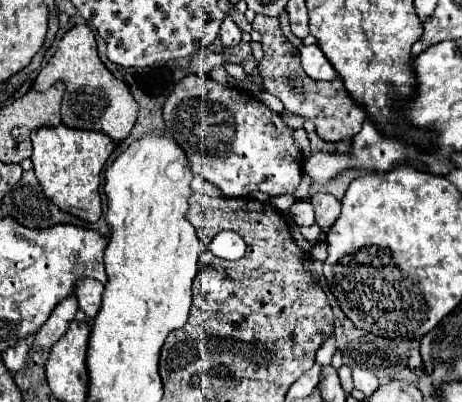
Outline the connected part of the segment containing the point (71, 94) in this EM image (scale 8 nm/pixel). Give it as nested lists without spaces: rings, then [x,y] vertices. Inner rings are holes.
[[[75,25],[73,29],[69,29],[63,35],[63,39],[57,45],[55,55],[39,71],[33,89],[47,91],[57,81],[63,81],[67,85],[67,91],[65,91],[63,103],[61,103],[63,125],[75,127],[75,129],[103,131],[103,133],[111,135],[113,141],[123,141],[131,133],[131,129],[139,117],[139,103],[131,95],[129,87],[123,81],[119,81],[101,63],[99,53],[97,53],[95,35],[87,25]]]

